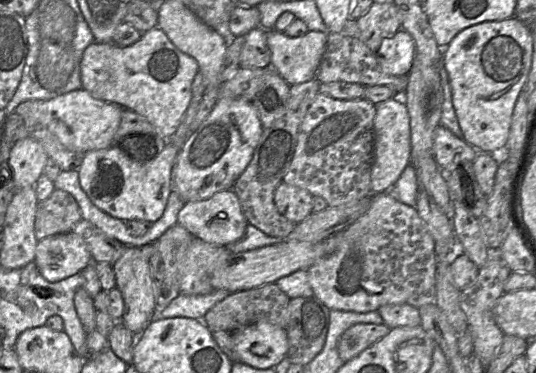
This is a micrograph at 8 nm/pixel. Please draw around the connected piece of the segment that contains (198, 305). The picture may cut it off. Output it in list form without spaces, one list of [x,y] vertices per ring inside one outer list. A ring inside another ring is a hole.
[[[214,290],[209,294],[189,295],[180,293],[161,312],[154,312],[153,320],[172,317],[201,318],[215,304],[223,300],[229,294],[228,290]]]

